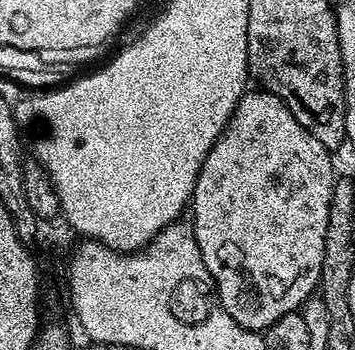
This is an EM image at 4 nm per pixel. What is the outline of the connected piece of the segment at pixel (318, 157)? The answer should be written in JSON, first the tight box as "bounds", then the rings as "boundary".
{"bounds":[192,90,336,332],"boundary":[[[265,90],[257,91],[247,91],[240,98],[228,126],[222,131],[220,138],[212,146],[208,158],[202,164],[202,170],[194,187],[192,223],[194,237],[200,246],[200,254],[204,254],[204,266],[208,266],[208,270],[212,274],[214,286],[218,289],[218,297],[224,310],[228,310],[228,314],[232,314],[232,318],[236,318],[236,322],[240,322],[240,326],[251,328],[254,332],[262,332],[272,327],[282,315],[299,311],[302,308],[301,304],[313,292],[315,295],[316,289],[319,287],[325,256],[324,238],[328,230],[328,210],[336,173],[334,173],[334,164],[330,161],[331,149],[316,142],[316,138],[312,138],[312,134],[308,134],[308,130],[304,130],[304,126],[300,126],[300,122],[296,122],[296,118],[292,118],[292,110],[288,110],[288,106],[284,106],[284,102],[280,102],[280,98],[276,98],[271,92]]]}

